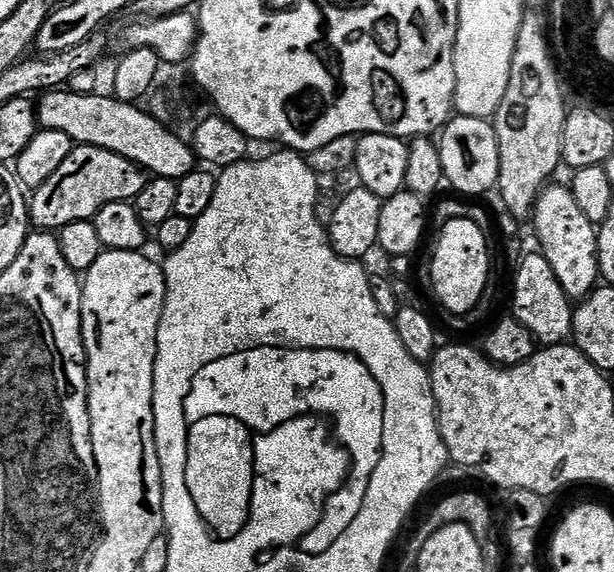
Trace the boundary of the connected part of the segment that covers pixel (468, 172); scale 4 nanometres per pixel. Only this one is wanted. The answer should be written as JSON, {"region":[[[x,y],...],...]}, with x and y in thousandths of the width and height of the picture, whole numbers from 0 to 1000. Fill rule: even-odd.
{"region":[[[735,203],[726,219],[717,227],[713,247],[717,285],[723,285],[723,311],[739,330],[765,348],[779,348],[783,337],[806,329],[814,299],[814,257],[808,243],[803,217],[790,205]]]}

